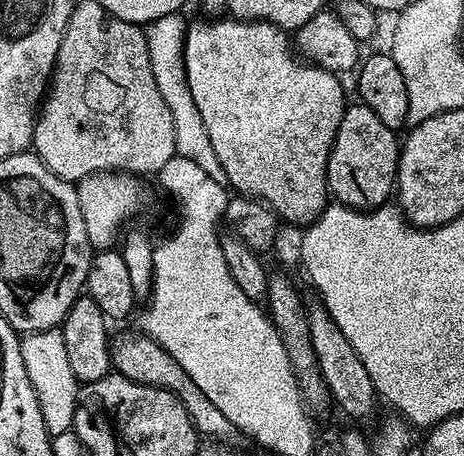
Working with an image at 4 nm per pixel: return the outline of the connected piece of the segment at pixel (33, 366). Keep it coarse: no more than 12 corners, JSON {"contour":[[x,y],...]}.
{"contour":[[61,329],[20,356],[51,436],[72,430],[80,384]]}

